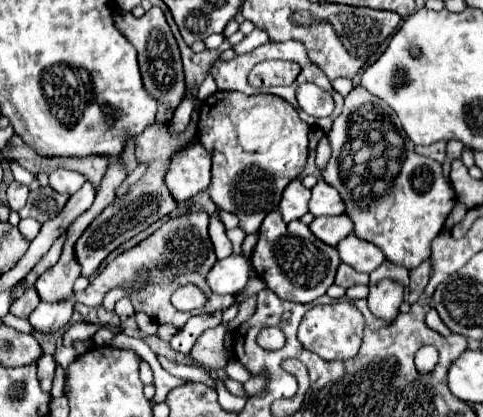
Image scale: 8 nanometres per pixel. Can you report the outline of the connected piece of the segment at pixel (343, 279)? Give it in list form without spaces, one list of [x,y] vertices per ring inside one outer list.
[[[341,264],[339,270],[337,270],[337,278],[335,278],[335,284],[337,284],[337,286],[349,288],[349,286],[353,286],[353,284],[367,284],[367,282],[369,282],[369,274],[355,272],[355,270],[349,268],[347,264]]]

